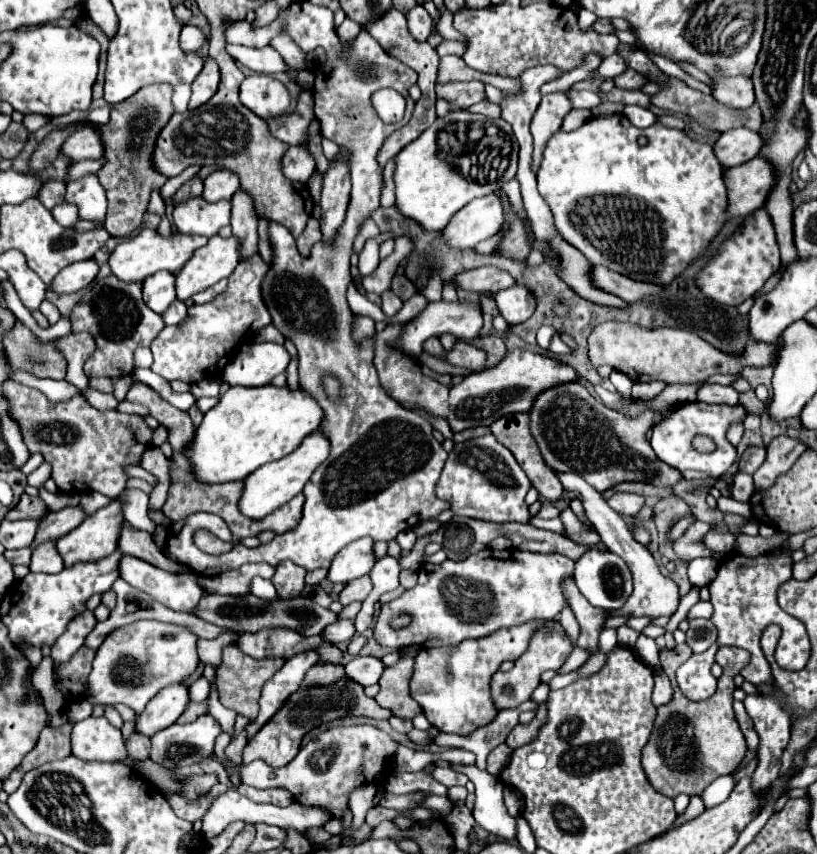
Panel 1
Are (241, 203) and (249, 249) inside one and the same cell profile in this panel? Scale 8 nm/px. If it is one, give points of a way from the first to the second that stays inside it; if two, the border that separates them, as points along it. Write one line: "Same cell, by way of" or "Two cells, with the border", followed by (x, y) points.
Same cell, by way of (250, 237)

